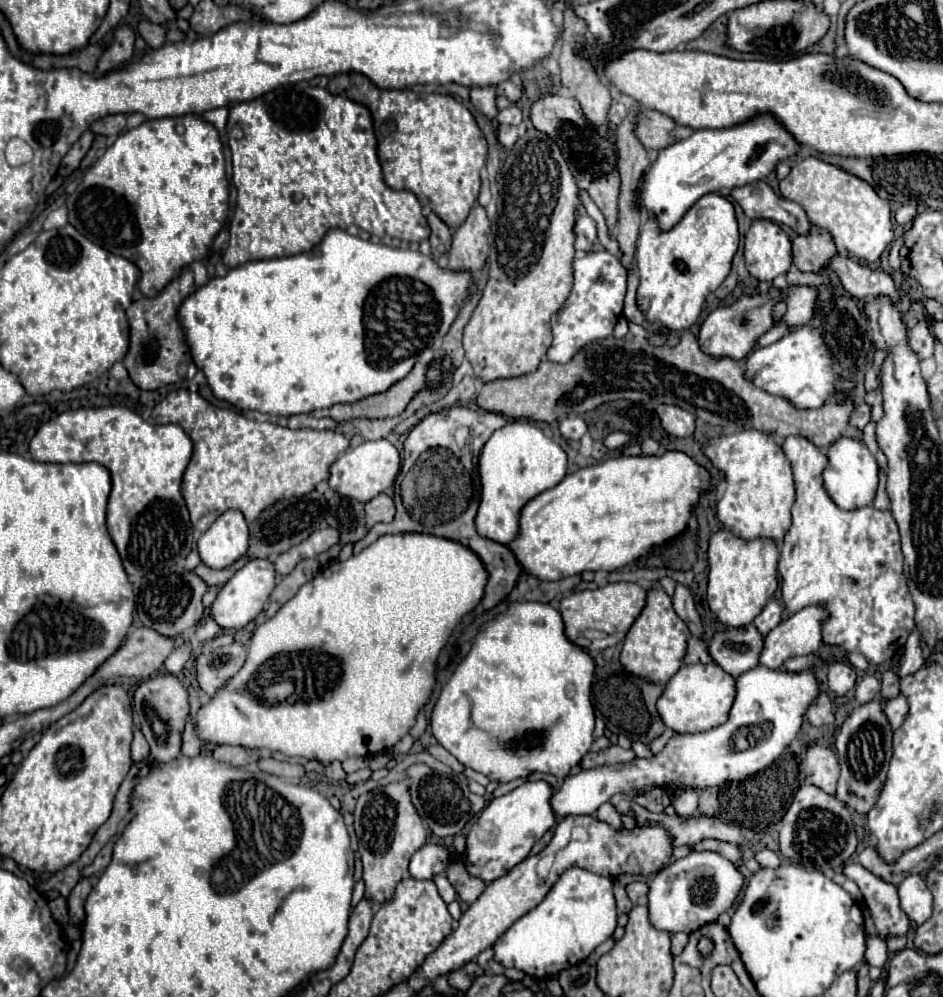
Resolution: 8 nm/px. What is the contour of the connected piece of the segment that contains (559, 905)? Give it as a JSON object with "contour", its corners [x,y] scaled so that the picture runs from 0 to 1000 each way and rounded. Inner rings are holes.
{"contour":[[[604,871],[600,873],[594,883],[585,889],[581,899],[560,917],[556,917],[551,923],[547,923],[524,947],[524,961],[532,969],[543,969],[549,973],[556,973],[564,981],[583,981],[592,977],[598,971],[609,969],[611,965],[619,963],[630,951],[634,951],[638,945],[643,945],[651,931],[653,931],[653,903],[649,895],[649,883],[634,879],[630,875],[617,873],[617,871]]]}

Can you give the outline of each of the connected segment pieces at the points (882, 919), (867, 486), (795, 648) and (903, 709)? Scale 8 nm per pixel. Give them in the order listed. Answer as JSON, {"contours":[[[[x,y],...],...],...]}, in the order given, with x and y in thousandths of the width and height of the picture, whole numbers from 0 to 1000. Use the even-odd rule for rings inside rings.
{"contours":[[[[897,865],[895,877],[906,883],[925,915],[929,931],[935,941],[942,937],[961,937],[965,923],[952,909],[952,895],[948,887],[940,887],[940,883],[931,883],[925,875],[918,875],[910,865]]],[[[891,439],[878,449],[878,467],[874,471],[874,487],[880,495],[880,499],[891,508],[893,512],[910,512],[918,510],[927,504],[929,489],[931,489],[931,465],[927,457],[920,453],[918,445],[903,441],[903,439]]],[[[861,606],[829,622],[810,640],[810,652],[806,666],[814,670],[827,670],[836,660],[855,658],[872,648],[872,626],[876,626],[876,610]]],[[[954,696],[954,698],[946,700],[946,702],[942,702],[937,706],[937,714],[940,714],[940,720],[944,722],[944,728],[948,732],[952,732],[954,726],[959,724],[961,716],[963,716],[963,704],[961,704],[961,700]]]]}

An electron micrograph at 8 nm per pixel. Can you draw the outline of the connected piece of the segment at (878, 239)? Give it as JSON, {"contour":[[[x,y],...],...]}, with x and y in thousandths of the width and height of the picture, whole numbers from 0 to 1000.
{"contour":[[[855,156],[831,181],[827,181],[827,195],[840,203],[846,203],[855,211],[861,225],[876,229],[889,249],[889,255],[901,257],[901,261],[925,265],[948,239],[942,203],[903,173],[897,173],[865,156]]]}

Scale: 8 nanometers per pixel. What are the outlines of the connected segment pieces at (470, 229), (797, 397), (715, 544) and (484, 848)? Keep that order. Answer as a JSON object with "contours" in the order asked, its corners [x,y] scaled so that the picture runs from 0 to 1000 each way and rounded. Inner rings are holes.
{"contours":[[[[505,205],[494,223],[481,231],[475,271],[505,275],[513,269],[517,259],[517,229],[520,223],[515,219],[515,211]]],[[[857,327],[834,335],[817,347],[797,351],[797,355],[791,357],[789,373],[797,385],[817,395],[831,397],[846,409],[867,409],[878,401],[882,391],[891,391],[895,395],[906,387],[903,381],[893,381],[884,375],[882,359],[878,355],[878,349],[874,347],[872,335],[863,333]]],[[[772,532],[753,540],[751,550],[751,608],[772,630],[797,626],[825,590],[825,550],[819,542],[789,544]]],[[[558,784],[549,788],[547,792],[524,800],[505,820],[505,824],[498,830],[498,837],[494,841],[494,871],[501,879],[522,885],[530,879],[534,879],[545,867],[554,865],[568,843],[577,839],[579,832],[583,832],[590,826],[587,812],[583,808],[583,800],[587,796],[587,790],[581,784]]]]}

